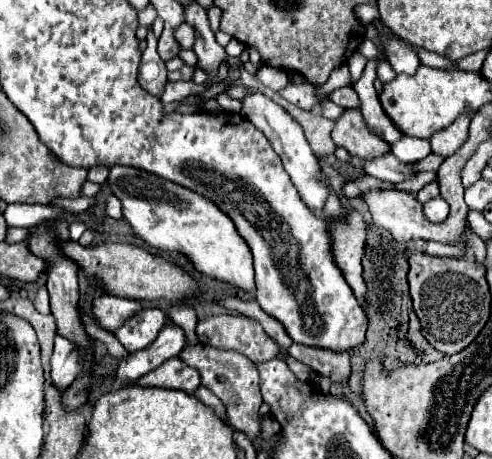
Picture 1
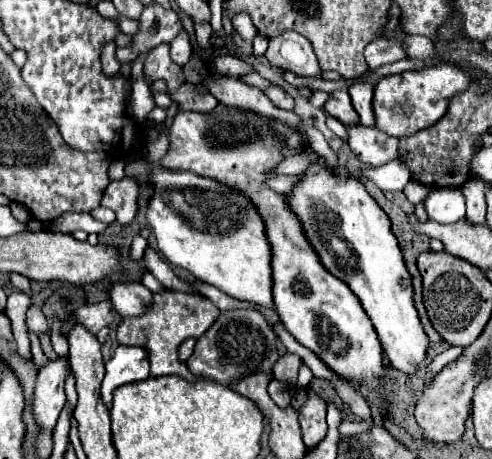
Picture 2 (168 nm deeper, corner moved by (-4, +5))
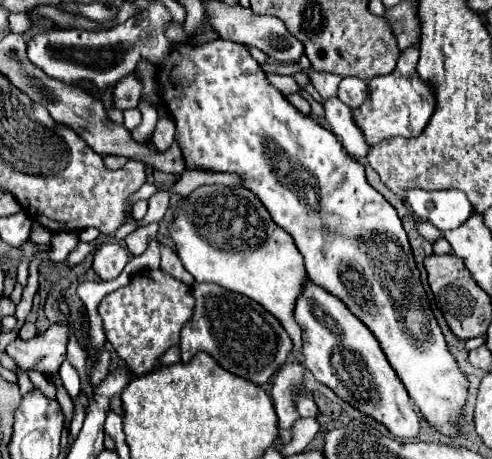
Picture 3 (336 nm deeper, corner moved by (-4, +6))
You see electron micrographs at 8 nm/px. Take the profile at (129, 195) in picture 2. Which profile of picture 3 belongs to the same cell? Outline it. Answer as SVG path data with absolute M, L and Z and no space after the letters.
M151 223L145 227L138 228L124 238L124 243L133 256L138 256L146 251L148 239L155 238L159 230L158 223Z

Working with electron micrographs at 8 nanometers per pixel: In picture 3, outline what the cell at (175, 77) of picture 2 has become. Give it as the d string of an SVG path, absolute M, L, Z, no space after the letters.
M136 73L126 75L124 79L120 79L114 87L114 97L116 97L116 107L118 109L132 109L138 105L140 95L142 95L142 81Z

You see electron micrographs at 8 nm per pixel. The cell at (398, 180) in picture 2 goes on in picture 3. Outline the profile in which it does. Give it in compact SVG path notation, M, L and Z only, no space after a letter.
M408 189L406 201L420 219L430 221L440 231L460 227L474 211L474 207L470 205L468 197L462 191Z

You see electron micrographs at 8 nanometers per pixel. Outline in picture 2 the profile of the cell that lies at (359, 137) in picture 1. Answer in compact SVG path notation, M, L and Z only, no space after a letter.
M334 90L334 92L330 92L324 108L332 116L336 116L344 126L350 126L352 122L358 122L356 110L352 110L352 102L350 102L350 96L348 96L346 90Z

